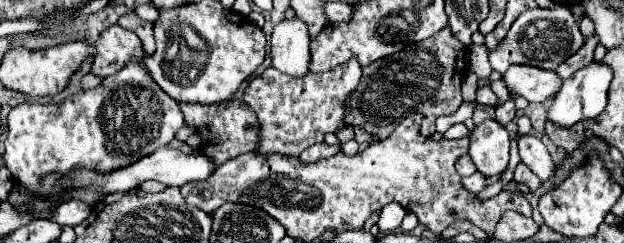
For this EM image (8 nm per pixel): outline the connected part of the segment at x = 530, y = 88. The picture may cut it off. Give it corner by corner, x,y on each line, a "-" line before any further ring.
509,66
501,80
513,98
523,96
529,102
545,102
555,96
563,84
555,72
539,70
535,66

